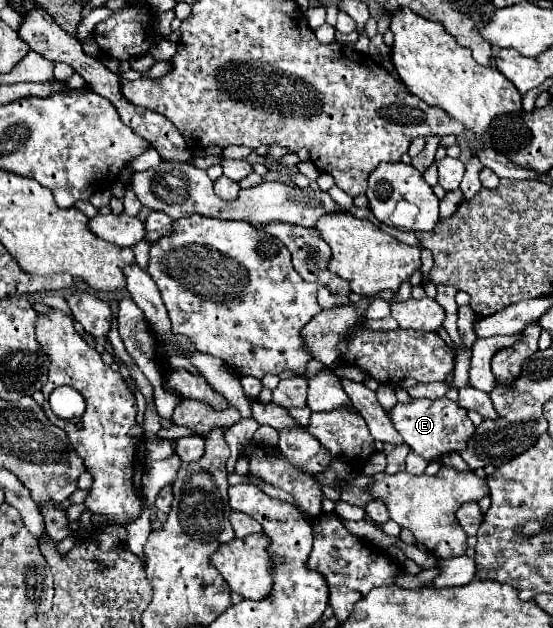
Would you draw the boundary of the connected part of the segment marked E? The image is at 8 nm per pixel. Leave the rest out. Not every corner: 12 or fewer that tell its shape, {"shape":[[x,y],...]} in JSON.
{"shape":[[447,397],[397,403],[393,427],[427,461],[459,453],[475,431]]}

